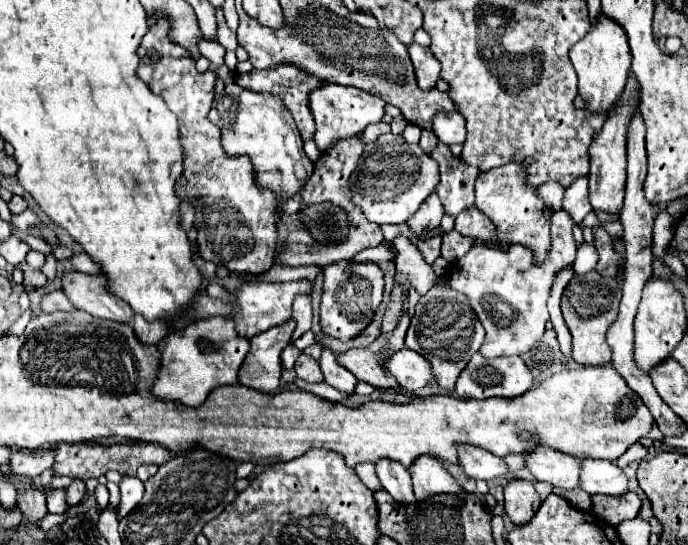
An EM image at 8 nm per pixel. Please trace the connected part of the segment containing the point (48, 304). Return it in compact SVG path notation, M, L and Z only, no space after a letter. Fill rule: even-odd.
M56 289L48 293L42 301L42 311L44 313L54 313L54 311L76 311L76 307L68 301L68 297L62 293L62 289Z

